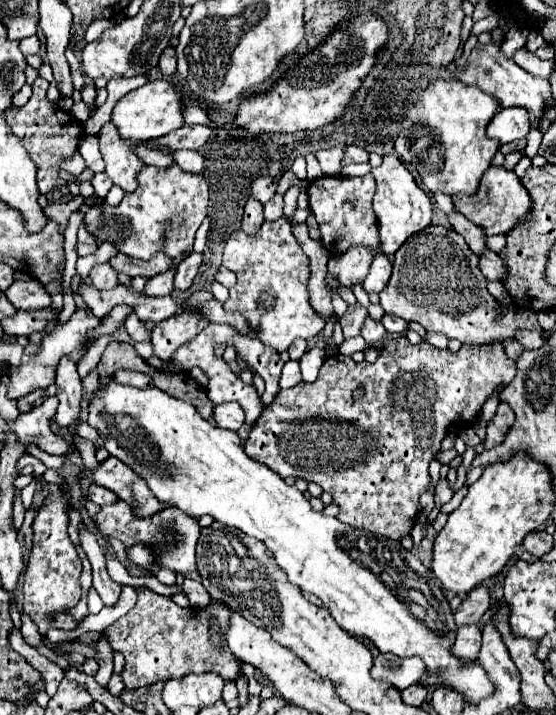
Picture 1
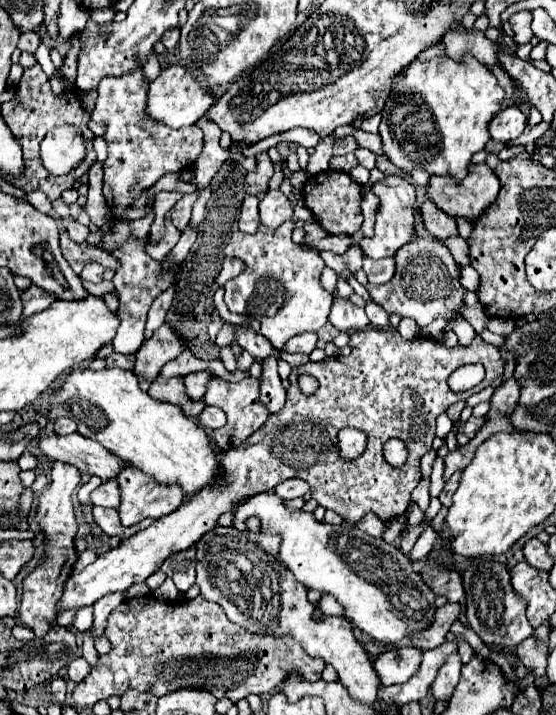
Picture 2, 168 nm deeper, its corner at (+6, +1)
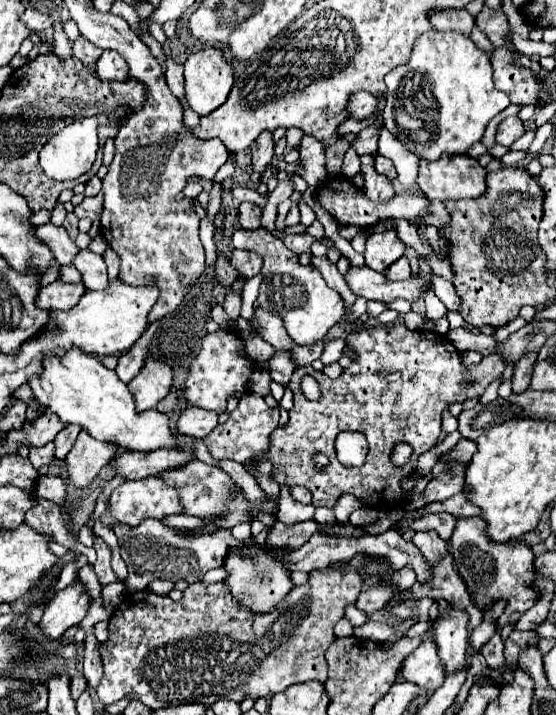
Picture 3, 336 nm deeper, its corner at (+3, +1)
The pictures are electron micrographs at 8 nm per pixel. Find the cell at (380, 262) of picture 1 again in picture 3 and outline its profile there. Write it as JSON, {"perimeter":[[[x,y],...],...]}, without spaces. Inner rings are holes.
{"perimeter":[[[402,256],[398,262],[394,262],[394,266],[390,266],[390,270],[386,270],[386,278],[388,280],[408,280],[408,278],[412,278],[408,258]]]}

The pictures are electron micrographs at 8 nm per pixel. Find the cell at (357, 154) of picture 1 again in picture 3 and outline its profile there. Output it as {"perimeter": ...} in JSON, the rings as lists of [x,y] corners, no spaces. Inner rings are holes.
{"perimeter":[[[376,156],[376,170],[382,172],[384,176],[388,176],[390,180],[396,178],[396,170],[394,170],[392,160],[388,160],[388,158],[384,158],[384,156]]]}

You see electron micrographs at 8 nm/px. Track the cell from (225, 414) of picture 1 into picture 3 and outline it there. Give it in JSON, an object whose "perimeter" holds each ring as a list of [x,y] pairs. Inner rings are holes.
{"perimeter":[[[188,406],[186,410],[182,410],[182,414],[176,422],[178,434],[192,436],[192,438],[204,438],[216,426],[218,426],[218,414],[214,414],[210,410],[196,408],[196,406]]]}

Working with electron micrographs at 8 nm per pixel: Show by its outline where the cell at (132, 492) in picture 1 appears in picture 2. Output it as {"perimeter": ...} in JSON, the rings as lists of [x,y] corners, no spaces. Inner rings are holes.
{"perimeter":[[[131,466],[117,474],[117,484],[121,490],[119,518],[123,526],[133,526],[143,518],[161,518],[183,504],[179,486],[159,486]]]}

